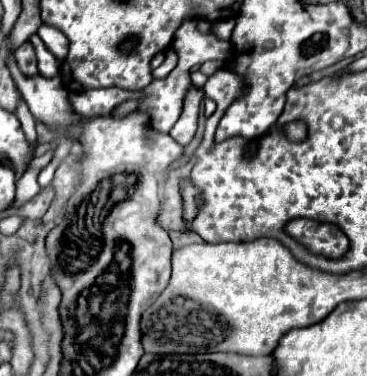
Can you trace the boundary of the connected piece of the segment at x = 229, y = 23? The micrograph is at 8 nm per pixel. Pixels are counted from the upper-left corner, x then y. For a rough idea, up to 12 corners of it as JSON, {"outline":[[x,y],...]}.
{"outline":[[221,20],[213,33],[221,40],[229,39],[236,21]]}

